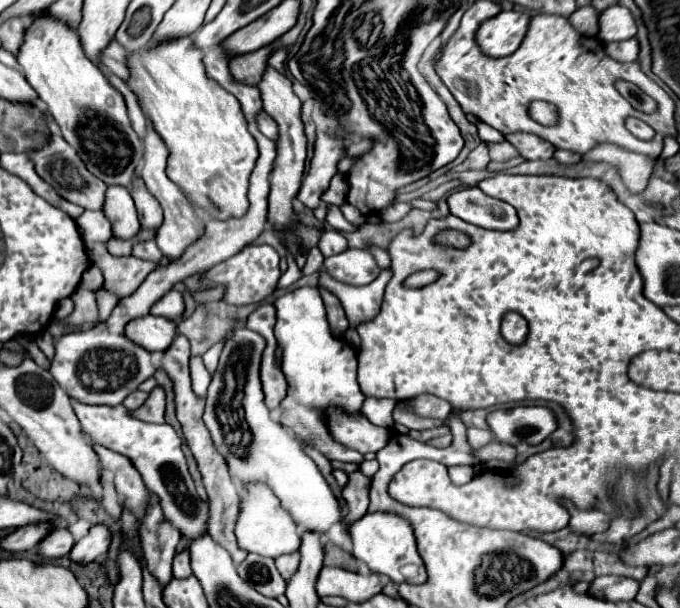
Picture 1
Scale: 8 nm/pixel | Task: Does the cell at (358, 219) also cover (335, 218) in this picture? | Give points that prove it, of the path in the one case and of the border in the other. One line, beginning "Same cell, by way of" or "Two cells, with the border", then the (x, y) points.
Two cells, with the border (341, 208), (341, 211), (343, 212), (343, 215), (345, 216), (345, 219), (347, 219), (348, 222), (360, 226)

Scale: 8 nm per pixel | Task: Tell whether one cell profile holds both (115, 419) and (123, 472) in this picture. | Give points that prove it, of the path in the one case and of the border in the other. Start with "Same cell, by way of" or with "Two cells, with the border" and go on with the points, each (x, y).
Two cells, with the border (90, 442), (95, 442), (97, 445), (102, 445), (111, 451), (115, 451), (115, 453), (128, 457), (135, 466), (135, 469), (141, 474), (148, 492)

